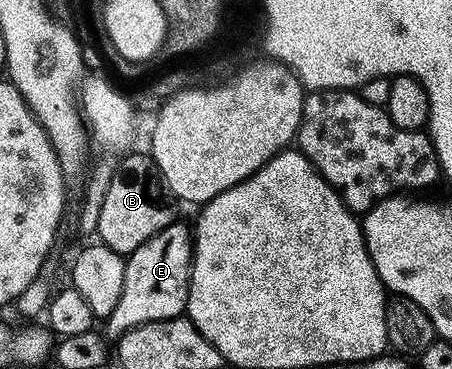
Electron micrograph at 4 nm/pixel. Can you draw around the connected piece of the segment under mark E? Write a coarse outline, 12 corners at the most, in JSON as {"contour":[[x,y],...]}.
{"contour":[[171,223],[127,256],[107,334],[185,314],[193,232]]}

